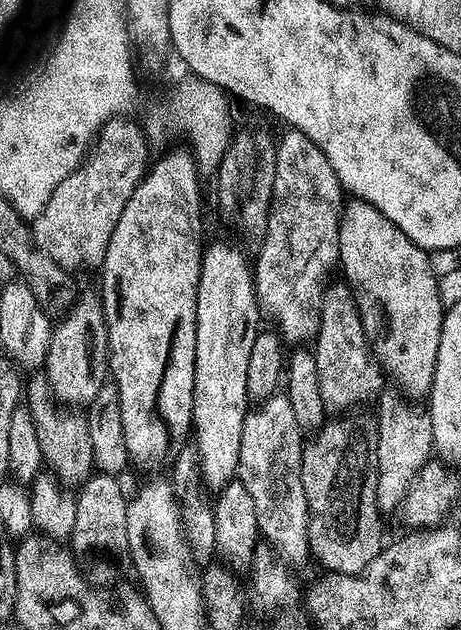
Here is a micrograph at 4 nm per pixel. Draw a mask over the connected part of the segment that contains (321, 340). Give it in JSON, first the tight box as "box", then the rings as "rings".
{"box":[313,282,385,412],"rings":[[[332,282],[323,294],[313,354],[317,361],[317,377],[321,381],[321,401],[328,412],[347,411],[350,407],[359,407],[362,403],[374,404],[378,400],[384,390],[385,376],[369,350],[355,298],[346,282]]]}

